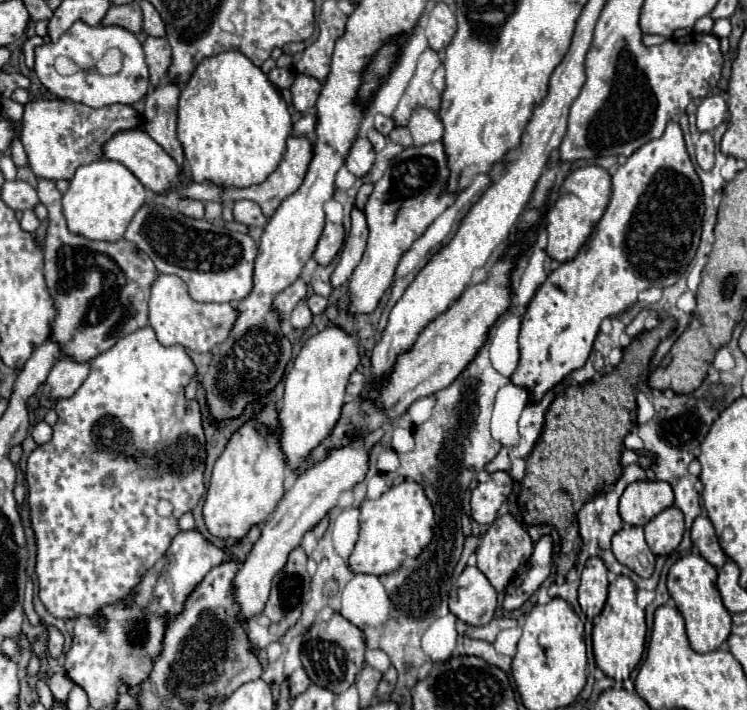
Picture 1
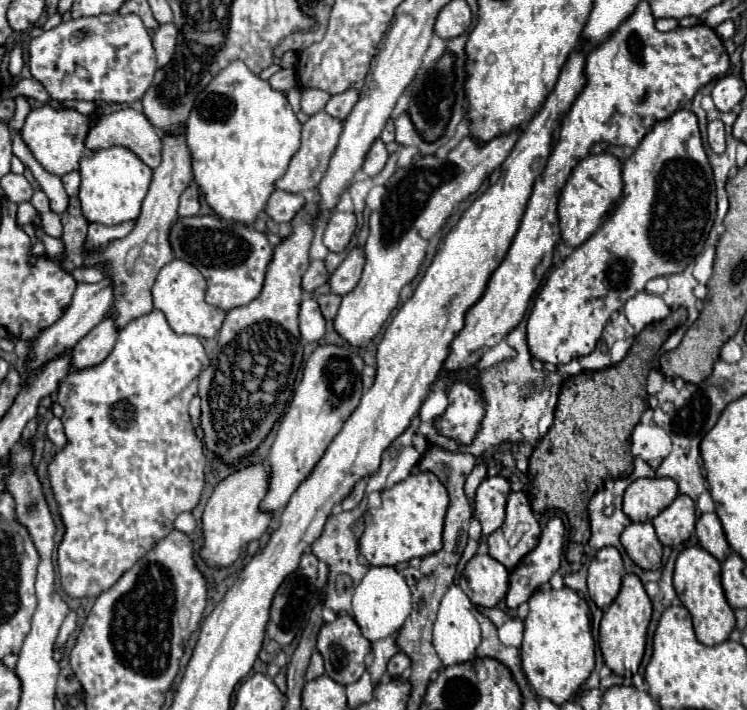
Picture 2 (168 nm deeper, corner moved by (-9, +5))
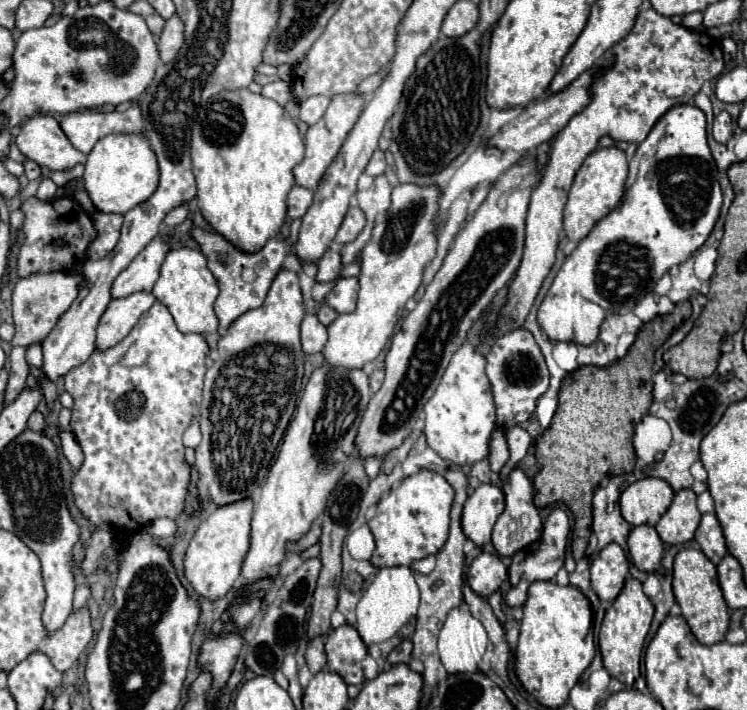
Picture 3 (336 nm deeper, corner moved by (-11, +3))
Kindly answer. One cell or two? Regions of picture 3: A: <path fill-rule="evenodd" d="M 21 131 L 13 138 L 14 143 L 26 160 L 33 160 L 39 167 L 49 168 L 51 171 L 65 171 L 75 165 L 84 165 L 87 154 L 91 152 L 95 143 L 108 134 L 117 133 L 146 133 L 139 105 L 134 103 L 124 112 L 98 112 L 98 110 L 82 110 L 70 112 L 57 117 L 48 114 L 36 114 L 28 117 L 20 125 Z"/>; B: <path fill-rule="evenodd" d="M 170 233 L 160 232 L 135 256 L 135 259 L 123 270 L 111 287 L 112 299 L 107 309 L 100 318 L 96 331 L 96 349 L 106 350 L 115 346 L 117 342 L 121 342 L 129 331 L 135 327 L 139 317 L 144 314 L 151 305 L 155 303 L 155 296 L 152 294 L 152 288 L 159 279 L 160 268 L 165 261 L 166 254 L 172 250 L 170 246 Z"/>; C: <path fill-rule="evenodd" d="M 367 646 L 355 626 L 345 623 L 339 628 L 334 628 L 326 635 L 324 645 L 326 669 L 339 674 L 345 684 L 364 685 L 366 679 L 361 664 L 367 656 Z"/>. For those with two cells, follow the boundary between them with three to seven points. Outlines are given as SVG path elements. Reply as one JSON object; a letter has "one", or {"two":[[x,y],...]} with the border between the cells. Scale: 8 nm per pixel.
{"A":{"two":[[58,118],[58,126],[68,141],[76,149],[86,154]]},"B":{"two":[[151,292],[140,290],[129,293],[125,297],[112,298]]},"C":"one"}

